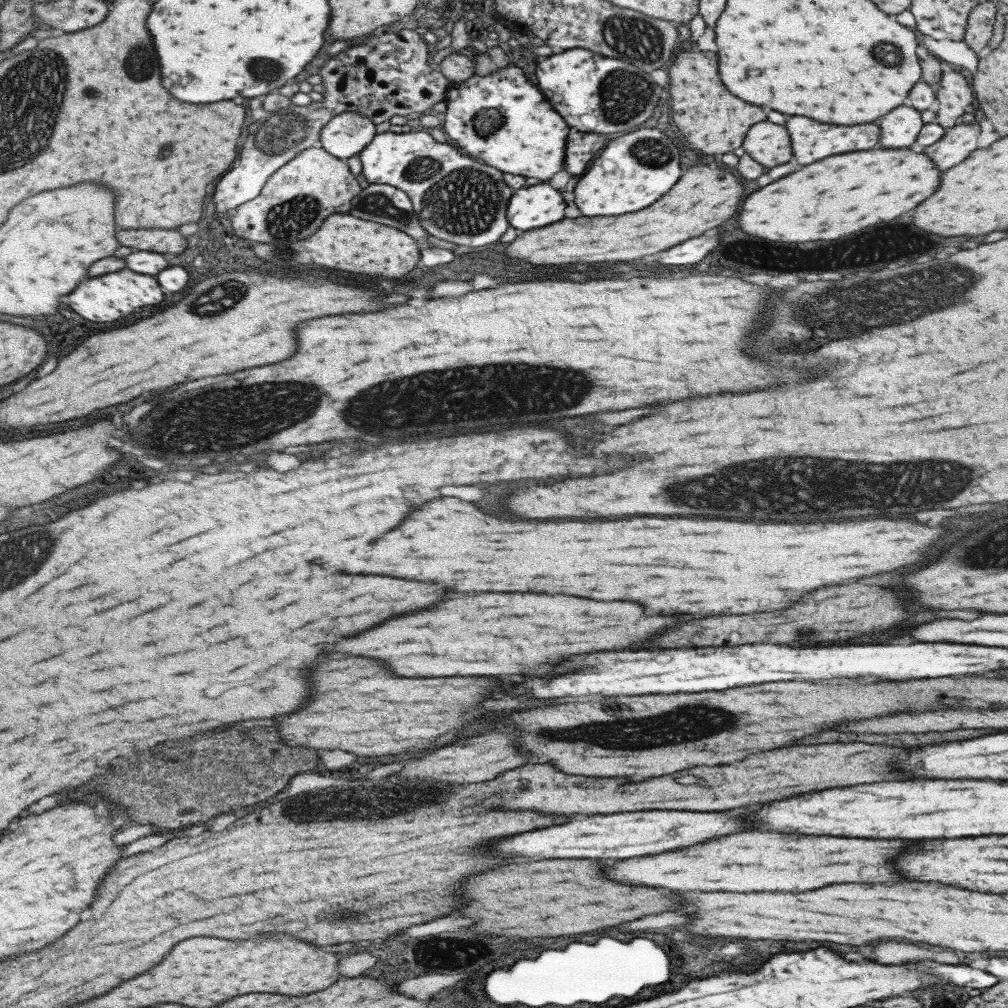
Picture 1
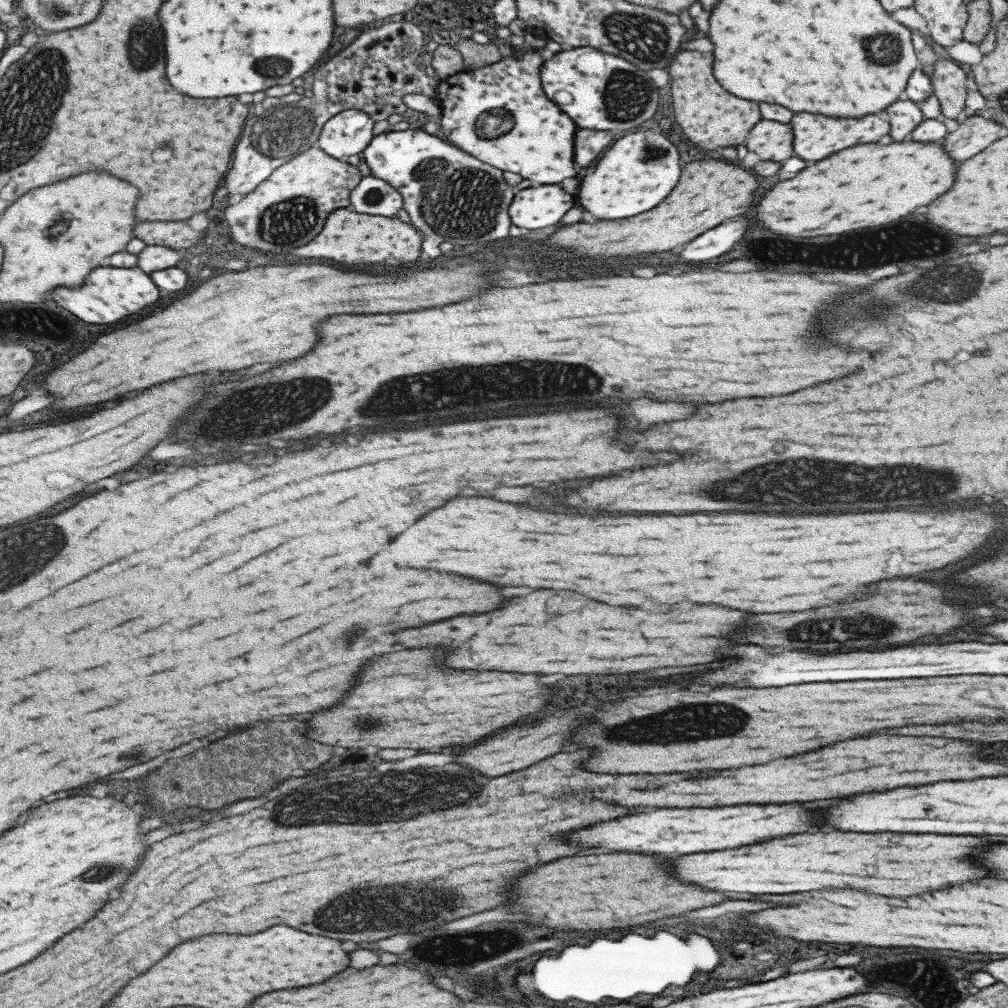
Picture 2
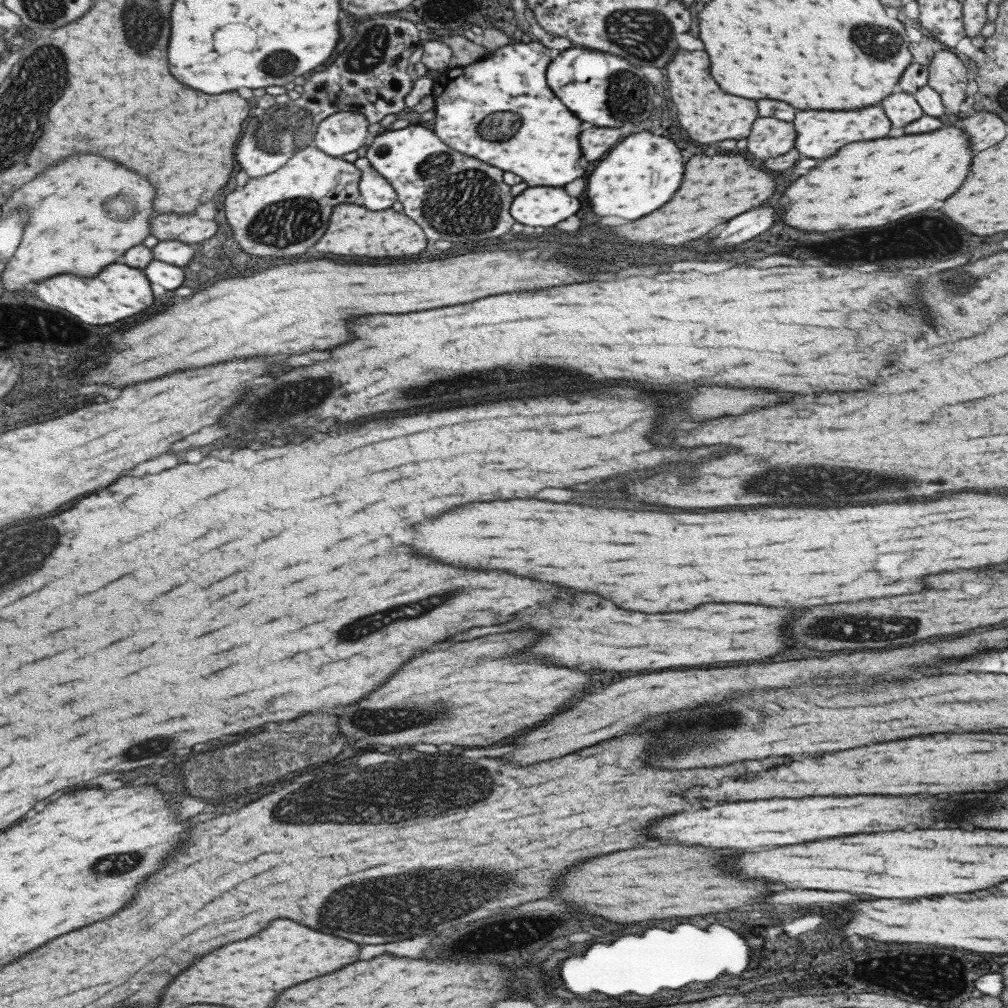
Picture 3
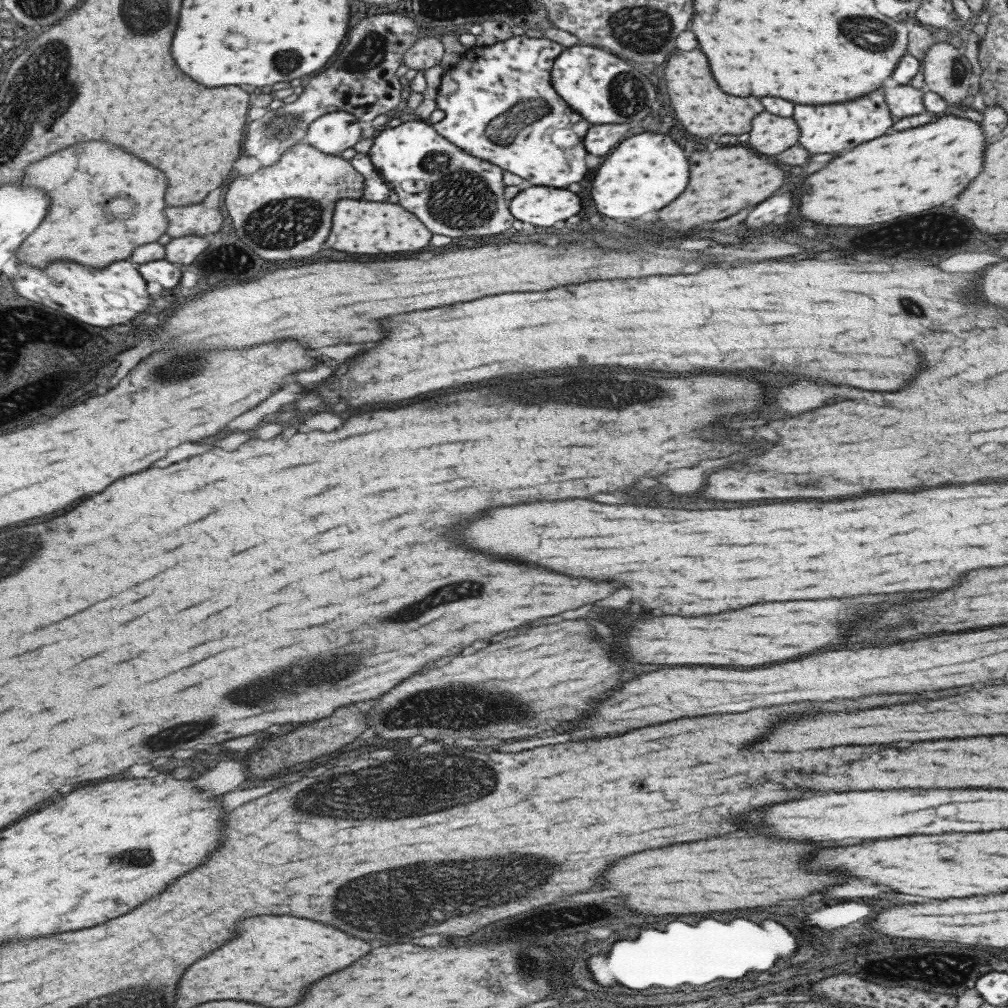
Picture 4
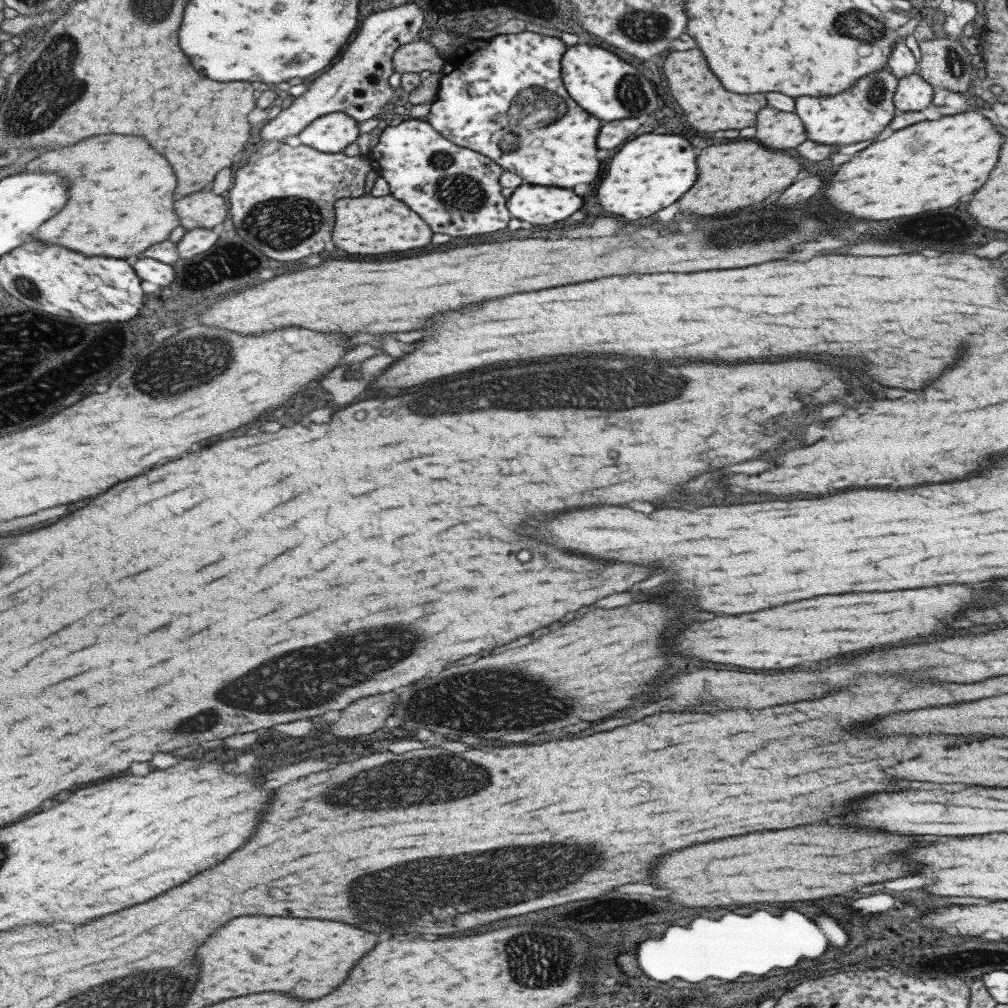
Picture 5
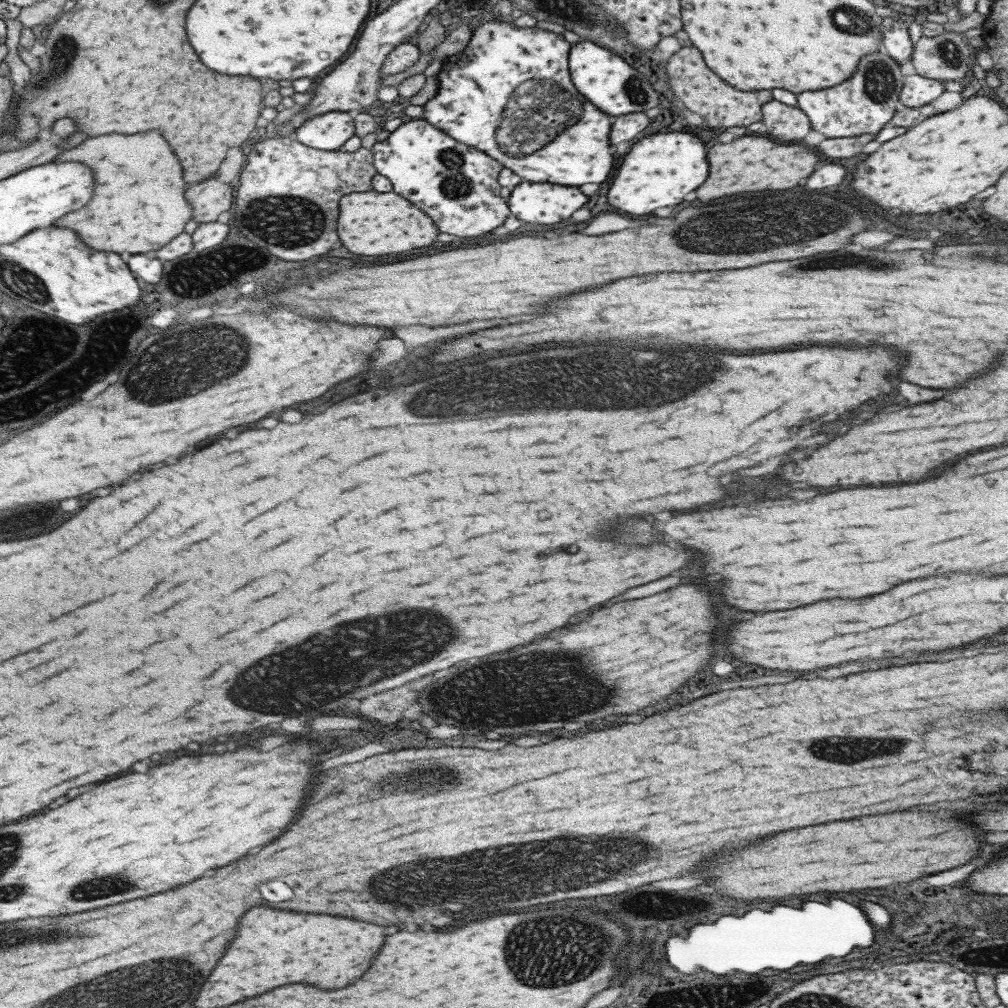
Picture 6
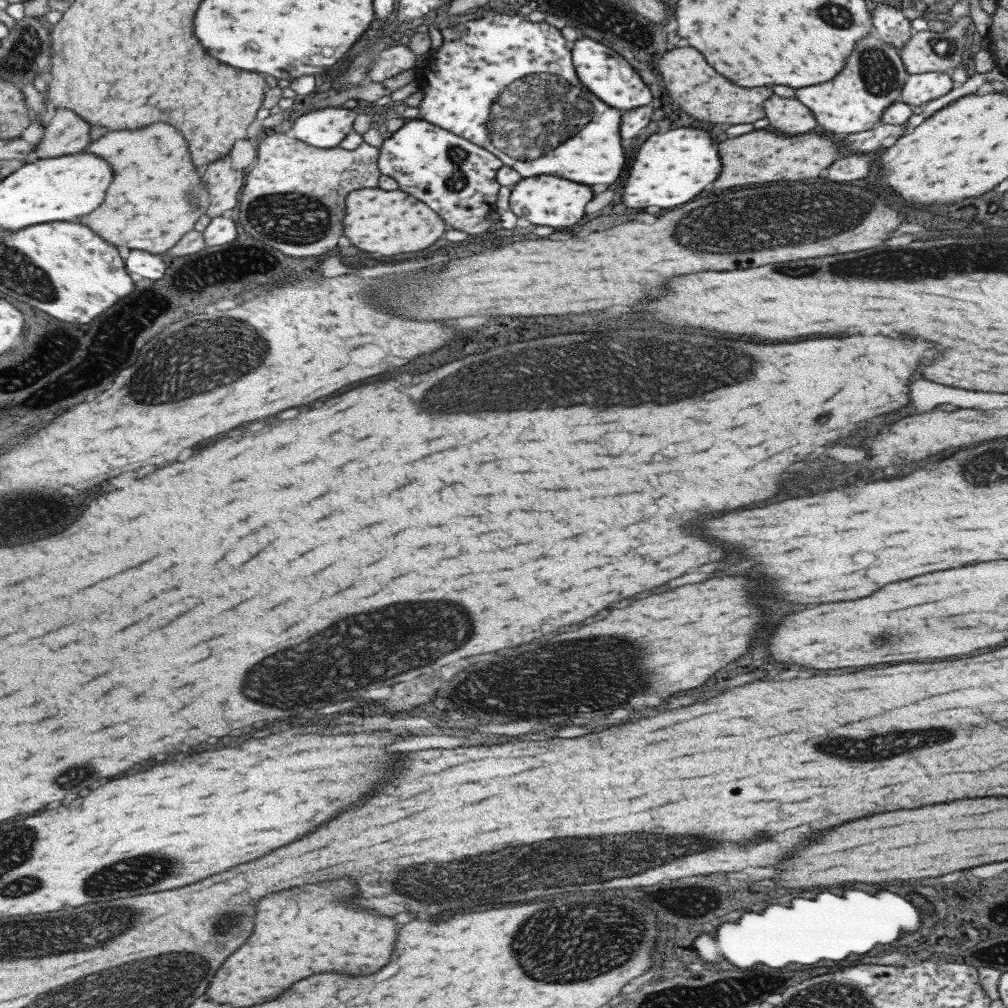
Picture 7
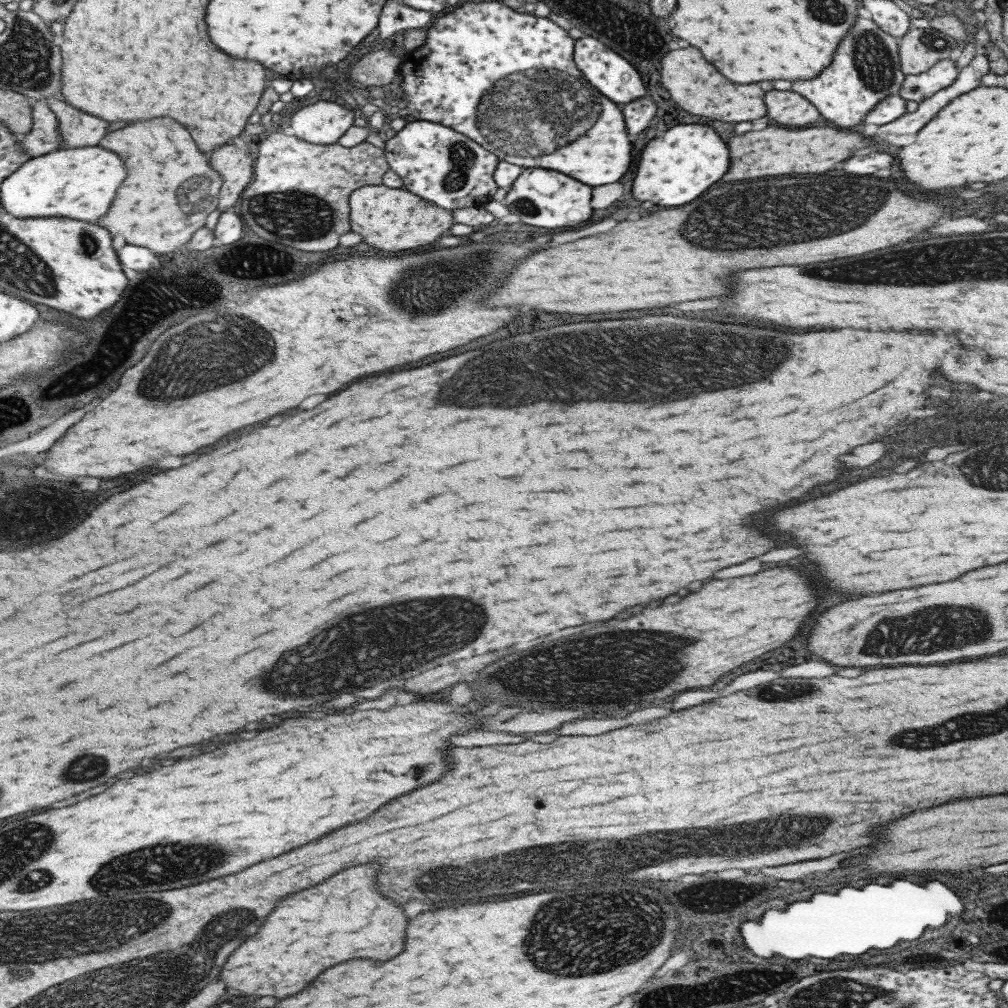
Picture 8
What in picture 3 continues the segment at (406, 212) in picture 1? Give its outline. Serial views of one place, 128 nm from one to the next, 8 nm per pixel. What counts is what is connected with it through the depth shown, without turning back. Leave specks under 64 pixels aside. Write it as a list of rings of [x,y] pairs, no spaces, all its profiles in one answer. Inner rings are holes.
[[[357,157],[352,163],[360,172],[358,184],[359,202],[355,200],[355,204],[357,204],[357,206],[363,206],[363,208],[367,208],[367,210],[387,210],[387,208],[391,208],[391,204],[397,200],[397,195],[387,180],[371,168],[371,165],[367,162],[365,157]]]

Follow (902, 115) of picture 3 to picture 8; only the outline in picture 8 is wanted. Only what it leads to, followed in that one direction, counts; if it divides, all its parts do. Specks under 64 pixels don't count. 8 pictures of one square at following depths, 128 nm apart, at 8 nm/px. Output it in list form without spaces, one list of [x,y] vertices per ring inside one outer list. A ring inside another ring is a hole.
[[[943,58],[925,72],[904,75],[897,95],[904,101],[913,100],[919,103],[939,89],[947,88],[947,85],[950,85],[958,74],[959,69],[955,66],[955,62],[949,58]]]

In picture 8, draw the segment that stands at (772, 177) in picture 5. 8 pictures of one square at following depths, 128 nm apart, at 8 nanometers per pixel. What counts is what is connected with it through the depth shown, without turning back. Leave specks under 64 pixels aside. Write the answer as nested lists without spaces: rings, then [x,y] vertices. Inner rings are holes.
[[[767,126],[759,132],[745,132],[741,136],[733,136],[727,142],[729,150],[729,170],[721,178],[721,182],[735,182],[747,178],[761,176],[781,176],[781,174],[819,174],[831,170],[843,158],[849,158],[853,150],[865,148],[867,138],[851,132],[851,130],[835,130],[829,126],[805,128],[805,130],[787,130]]]

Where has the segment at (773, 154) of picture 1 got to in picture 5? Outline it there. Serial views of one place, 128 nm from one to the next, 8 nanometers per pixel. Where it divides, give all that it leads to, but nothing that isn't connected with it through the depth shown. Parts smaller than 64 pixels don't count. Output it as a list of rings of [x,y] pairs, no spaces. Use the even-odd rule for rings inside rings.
[[[761,108],[757,112],[755,130],[755,140],[767,150],[795,148],[805,140],[799,118],[791,112],[777,112],[773,108]]]

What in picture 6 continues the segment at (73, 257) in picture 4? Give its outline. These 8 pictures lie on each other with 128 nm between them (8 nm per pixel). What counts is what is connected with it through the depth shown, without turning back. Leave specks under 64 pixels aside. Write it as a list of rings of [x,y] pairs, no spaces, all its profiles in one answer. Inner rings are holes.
[[[159,132],[95,136],[71,150],[61,151],[52,162],[81,162],[93,174],[95,188],[91,190],[91,200],[83,208],[53,222],[57,228],[75,232],[89,248],[115,254],[154,251],[183,232],[185,223],[191,219],[191,208],[183,200],[185,184],[181,180],[181,166]]]

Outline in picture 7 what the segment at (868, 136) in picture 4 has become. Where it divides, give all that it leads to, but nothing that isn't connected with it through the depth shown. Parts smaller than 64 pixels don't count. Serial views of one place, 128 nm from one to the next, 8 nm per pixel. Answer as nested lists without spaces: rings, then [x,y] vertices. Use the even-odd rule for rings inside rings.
[[[875,34],[863,36],[857,40],[855,48],[851,48],[851,54],[843,64],[843,70],[838,72],[831,80],[817,84],[815,88],[799,88],[795,90],[795,98],[809,108],[809,112],[815,116],[817,126],[827,132],[827,134],[851,134],[851,132],[861,132],[871,129],[871,126],[881,118],[883,110],[900,101],[900,92],[905,79],[909,76],[905,71],[900,56],[895,53],[895,48],[891,44],[885,44]]]

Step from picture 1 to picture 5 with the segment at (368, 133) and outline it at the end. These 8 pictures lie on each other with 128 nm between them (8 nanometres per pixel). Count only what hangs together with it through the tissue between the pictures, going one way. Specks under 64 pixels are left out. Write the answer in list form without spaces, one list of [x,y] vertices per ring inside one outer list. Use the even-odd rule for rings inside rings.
[[[331,112],[312,120],[294,141],[324,153],[341,153],[360,134],[357,121],[344,112]]]

